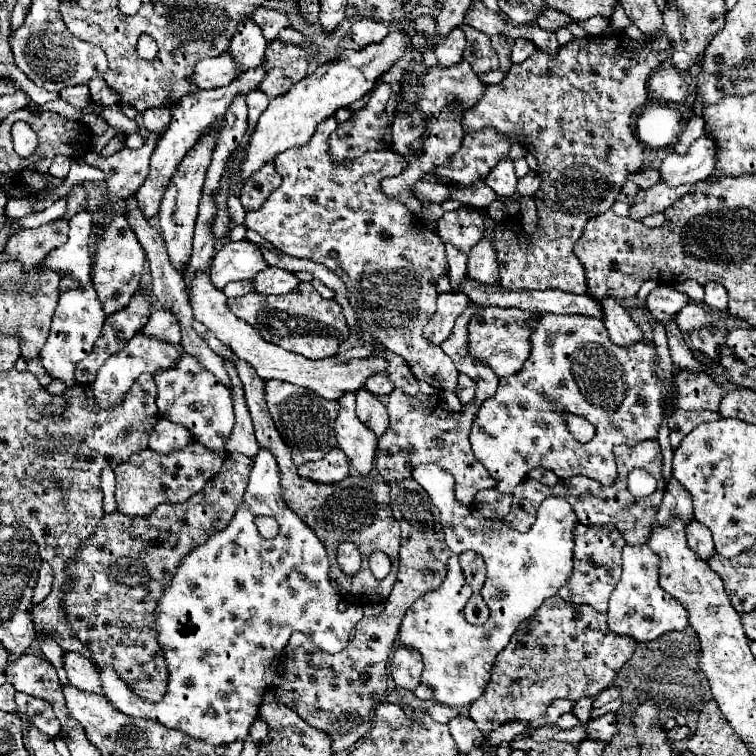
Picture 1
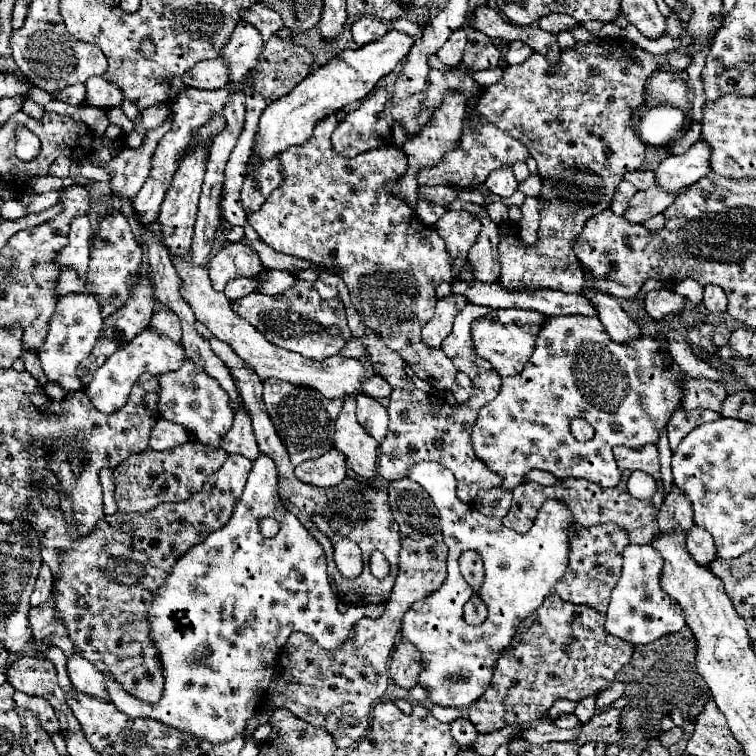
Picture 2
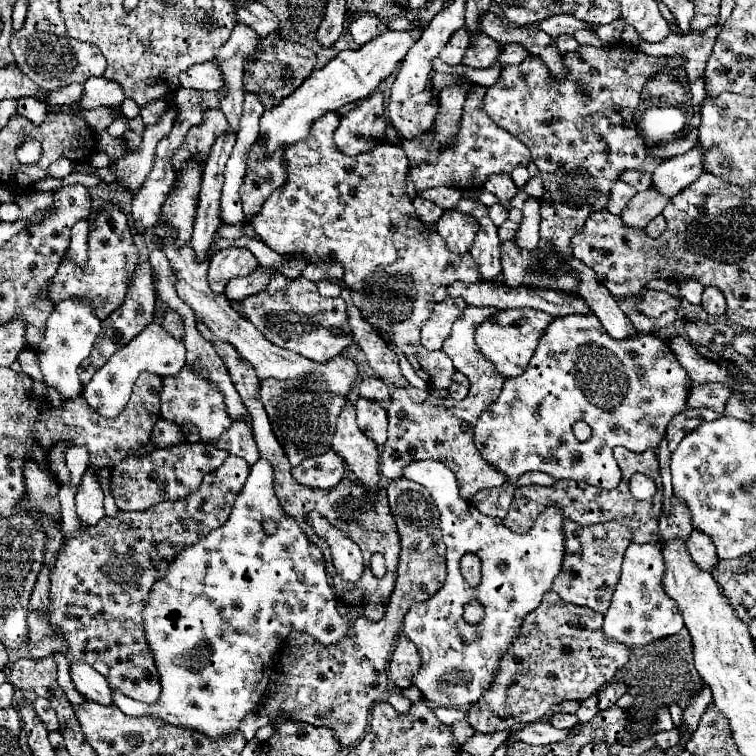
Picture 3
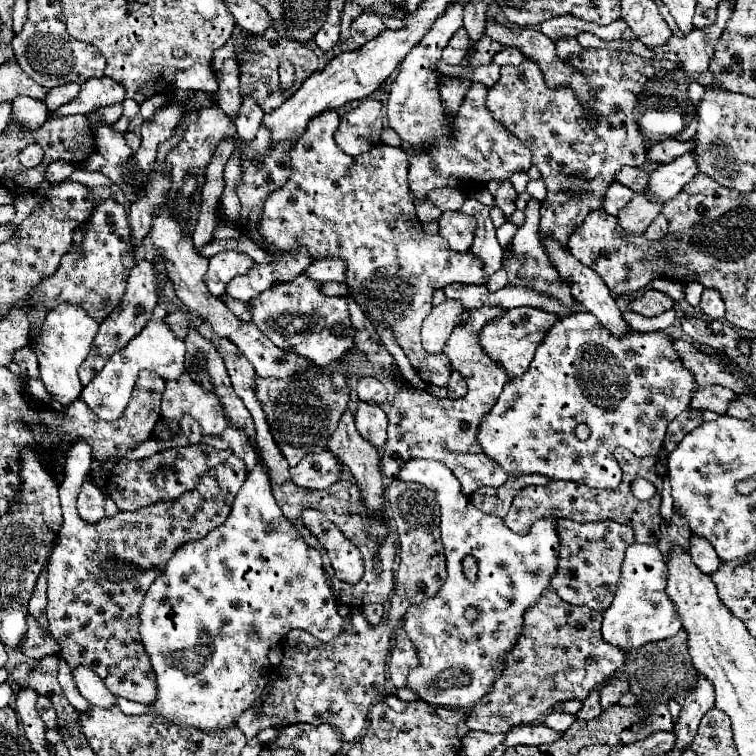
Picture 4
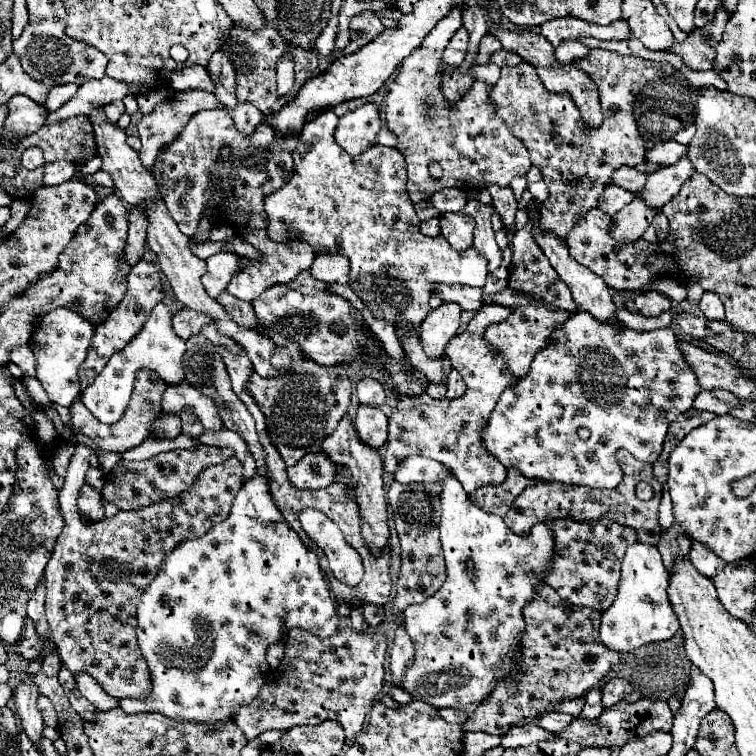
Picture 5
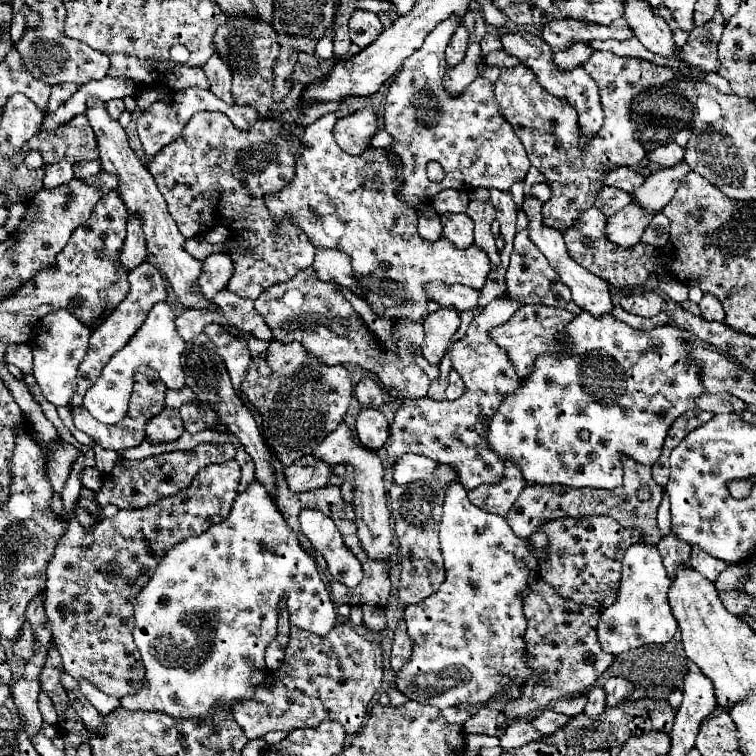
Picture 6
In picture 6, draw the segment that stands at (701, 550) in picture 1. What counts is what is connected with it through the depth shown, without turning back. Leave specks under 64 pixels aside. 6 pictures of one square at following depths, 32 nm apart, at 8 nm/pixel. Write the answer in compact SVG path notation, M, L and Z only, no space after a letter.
M692 546L692 554L690 554L690 566L694 566L694 570L698 570L702 576L706 576L710 582L714 582L714 578L728 566L726 562L710 556L708 552L704 552L698 546Z

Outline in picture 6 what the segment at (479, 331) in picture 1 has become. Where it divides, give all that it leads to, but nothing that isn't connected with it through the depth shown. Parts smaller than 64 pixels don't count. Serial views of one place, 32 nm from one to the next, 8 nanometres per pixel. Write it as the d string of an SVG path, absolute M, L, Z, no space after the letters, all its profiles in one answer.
M522 304L516 312L514 318L510 318L508 322L496 326L490 330L490 338L506 350L514 370L526 378L534 366L534 358L538 358L540 354L548 354L548 352L556 352L564 348L564 326L566 322L570 322L574 316L566 310L560 308L548 308L542 304Z

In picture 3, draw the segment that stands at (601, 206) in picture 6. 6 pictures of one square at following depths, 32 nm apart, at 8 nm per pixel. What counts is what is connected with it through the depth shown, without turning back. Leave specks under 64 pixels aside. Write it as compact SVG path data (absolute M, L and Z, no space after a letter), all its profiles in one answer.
M618 180L618 182L614 184L614 190L612 190L612 194L610 194L610 204L606 206L606 210L612 212L612 214L620 214L620 212L626 208L628 200L630 200L634 194L636 194L634 186Z

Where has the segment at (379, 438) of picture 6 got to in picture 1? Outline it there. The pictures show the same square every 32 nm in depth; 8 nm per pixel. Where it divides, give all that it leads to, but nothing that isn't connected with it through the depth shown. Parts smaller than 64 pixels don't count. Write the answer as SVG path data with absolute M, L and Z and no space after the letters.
M364 386L356 392L358 398L358 406L356 406L356 414L362 422L366 422L366 426L370 426L374 430L376 436L384 434L386 426L388 426L388 412L384 408L384 404L380 402L380 398L372 392L368 392Z

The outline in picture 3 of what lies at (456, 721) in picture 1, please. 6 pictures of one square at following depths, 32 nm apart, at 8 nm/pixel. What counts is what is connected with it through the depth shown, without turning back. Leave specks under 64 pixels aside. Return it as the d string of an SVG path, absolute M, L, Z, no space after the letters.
M458 720L456 724L452 724L452 732L460 744L466 744L466 740L470 740L474 736L474 730L472 730L472 726L468 726L466 720Z

